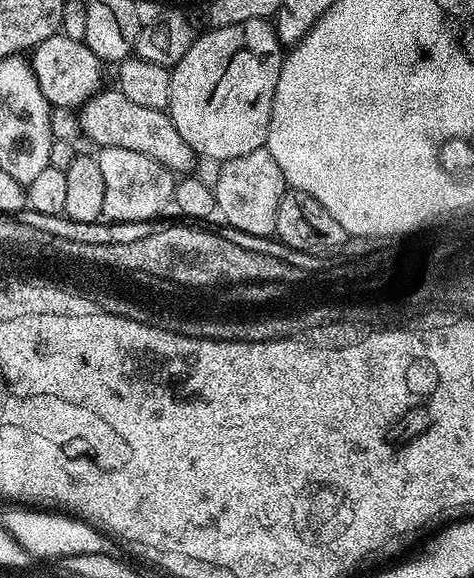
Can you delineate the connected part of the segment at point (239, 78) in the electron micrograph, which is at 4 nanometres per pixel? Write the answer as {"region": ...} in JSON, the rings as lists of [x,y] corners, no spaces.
{"region":[[[267,20],[208,29],[193,40],[190,51],[182,55],[177,65],[171,66],[170,103],[166,112],[197,158],[209,157],[215,163],[223,163],[267,146],[274,91],[278,87],[278,75],[285,56],[275,28]]]}

